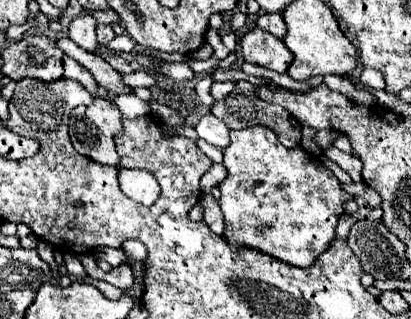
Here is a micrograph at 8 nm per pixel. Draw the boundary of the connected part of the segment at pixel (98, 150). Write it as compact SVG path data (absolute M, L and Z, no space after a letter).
M94 99L92 105L80 105L72 111L70 115L70 139L72 139L72 145L74 149L88 157L88 159L94 159L98 163L104 163L104 165L116 165L118 163L118 155L116 155L116 149L114 149L114 135L122 131L122 125L120 125L120 109L116 107L114 101L110 99Z

